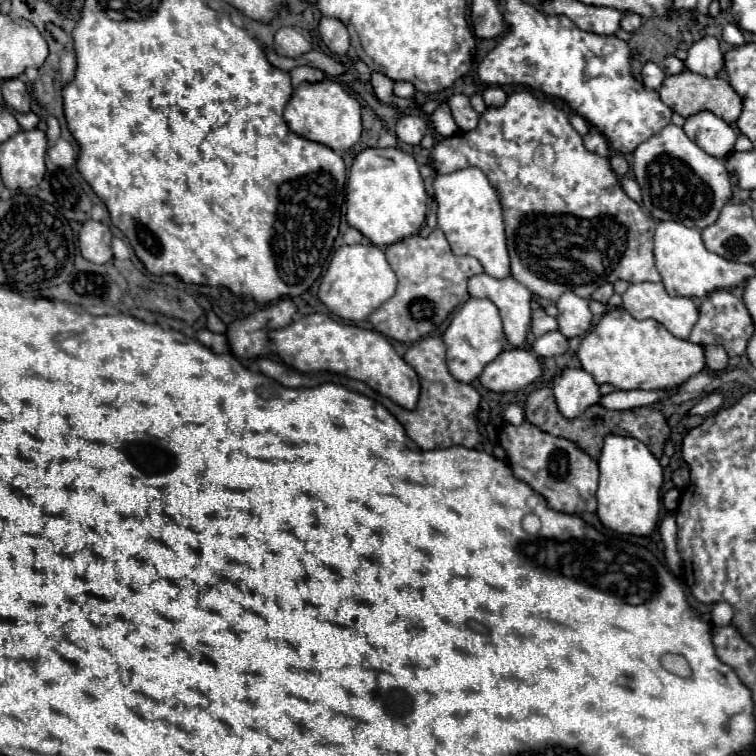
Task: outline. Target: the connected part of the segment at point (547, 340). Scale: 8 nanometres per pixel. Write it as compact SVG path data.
M559 331L545 333L533 341L533 353L537 357L557 357L567 351L567 337L563 337Z

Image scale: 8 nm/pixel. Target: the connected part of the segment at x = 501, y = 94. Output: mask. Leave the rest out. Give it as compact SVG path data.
M487 87L483 91L483 101L487 107L501 107L505 103L505 99L507 99L507 95L501 87Z

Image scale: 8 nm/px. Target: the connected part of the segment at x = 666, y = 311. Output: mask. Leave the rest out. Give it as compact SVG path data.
M637 283L629 285L629 289L623 293L623 307L635 317L635 319L655 319L663 327L667 327L673 335L687 339L691 333L691 327L697 323L697 307L691 297L671 297L663 283Z

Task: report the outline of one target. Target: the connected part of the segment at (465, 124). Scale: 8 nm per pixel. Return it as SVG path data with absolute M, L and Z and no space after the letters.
M451 95L449 97L449 107L451 107L453 119L455 119L455 123L459 125L461 131L471 131L471 129L477 127L479 115L473 111L467 95Z

